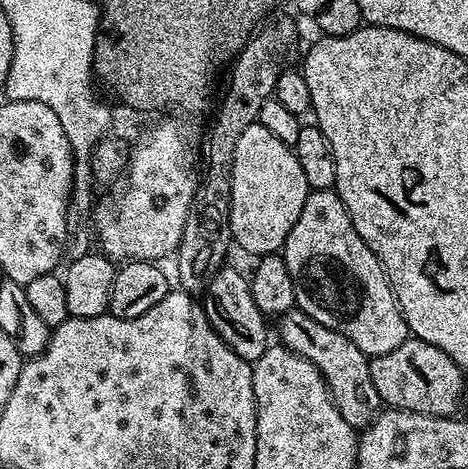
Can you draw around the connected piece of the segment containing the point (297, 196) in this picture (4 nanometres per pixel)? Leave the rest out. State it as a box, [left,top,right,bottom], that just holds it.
[231,122,309,257]

